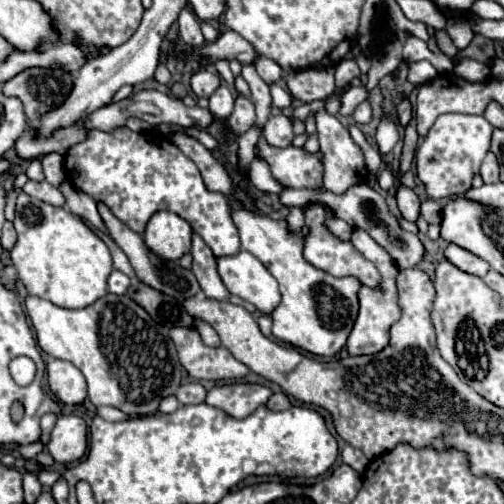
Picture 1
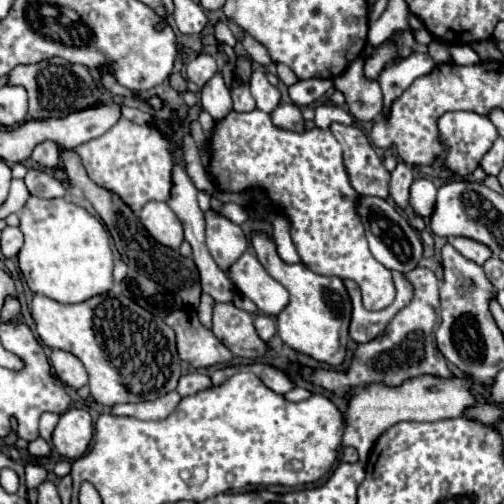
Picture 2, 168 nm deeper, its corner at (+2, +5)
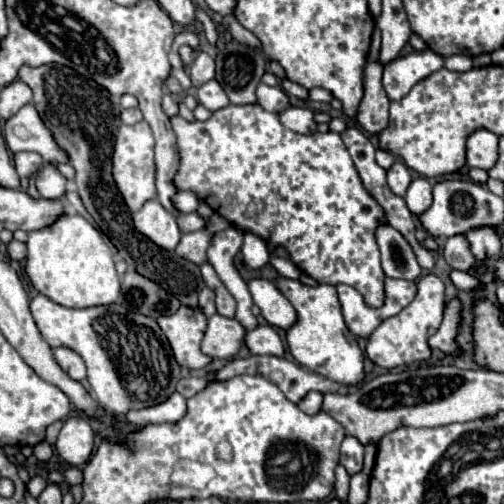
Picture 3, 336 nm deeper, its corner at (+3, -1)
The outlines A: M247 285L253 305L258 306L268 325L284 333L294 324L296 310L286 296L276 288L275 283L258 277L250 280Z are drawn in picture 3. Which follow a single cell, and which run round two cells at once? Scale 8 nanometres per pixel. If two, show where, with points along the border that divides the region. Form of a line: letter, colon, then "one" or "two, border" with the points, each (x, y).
A: one

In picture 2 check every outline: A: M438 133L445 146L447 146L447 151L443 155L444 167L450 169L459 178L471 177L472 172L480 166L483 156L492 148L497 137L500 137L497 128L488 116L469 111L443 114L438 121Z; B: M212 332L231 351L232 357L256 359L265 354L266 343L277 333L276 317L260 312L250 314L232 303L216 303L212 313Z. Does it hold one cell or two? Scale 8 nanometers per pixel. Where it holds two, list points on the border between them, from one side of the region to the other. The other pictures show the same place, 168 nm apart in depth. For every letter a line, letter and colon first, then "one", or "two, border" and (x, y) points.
A: one
B: two, border (254, 315), (253, 324), (255, 331), (266, 342)

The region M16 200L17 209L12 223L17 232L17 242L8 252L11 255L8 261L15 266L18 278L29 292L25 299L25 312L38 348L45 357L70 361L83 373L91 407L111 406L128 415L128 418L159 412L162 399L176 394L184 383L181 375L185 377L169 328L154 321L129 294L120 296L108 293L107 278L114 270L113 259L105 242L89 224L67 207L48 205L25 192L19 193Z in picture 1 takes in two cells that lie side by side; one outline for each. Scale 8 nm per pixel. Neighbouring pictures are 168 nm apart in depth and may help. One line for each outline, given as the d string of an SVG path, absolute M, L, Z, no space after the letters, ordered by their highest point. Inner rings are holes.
M25 192L17 197L12 221L17 242L9 250L9 263L17 269L18 278L29 295L47 299L64 309L83 309L107 294L107 278L112 273L113 259L105 242L91 226L70 212L30 197Z
M108 293L97 299L93 305L83 309L64 309L41 297L29 295L25 299L25 312L36 336L38 348L45 357L73 363L86 379L89 389L89 405L111 406L130 417L153 415L159 412L162 399L176 394L184 383L185 370L170 336L169 328L154 321L151 315L133 301L129 294Z

